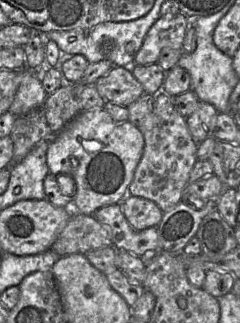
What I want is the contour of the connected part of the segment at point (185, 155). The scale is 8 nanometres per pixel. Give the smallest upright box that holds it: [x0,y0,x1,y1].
[128,91,199,213]

